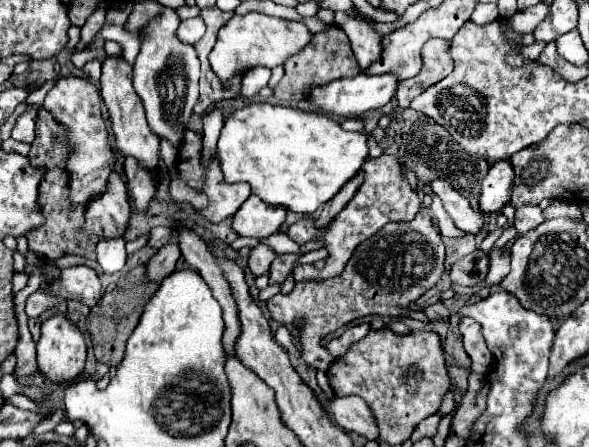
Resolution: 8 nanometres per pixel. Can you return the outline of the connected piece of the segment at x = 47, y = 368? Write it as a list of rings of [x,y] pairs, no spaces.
[[[55,314],[41,324],[41,340],[37,344],[37,364],[47,380],[55,384],[73,382],[85,370],[85,356],[87,356],[85,338],[79,332],[79,328],[71,324],[65,316]]]

